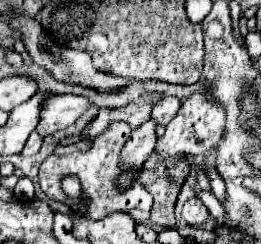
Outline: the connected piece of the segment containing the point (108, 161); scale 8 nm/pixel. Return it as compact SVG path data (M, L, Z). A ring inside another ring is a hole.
M112 121L100 135L96 137L84 137L84 141L90 143L90 147L86 151L78 151L78 153L70 153L70 155L50 155L38 171L40 177L40 187L42 191L56 201L64 201L62 191L60 191L60 179L66 175L76 175L82 183L82 189L86 193L86 197L90 197L90 209L86 209L86 213L90 213L90 219L98 219L98 217L106 217L108 213L114 211L123 211L130 213L134 209L140 211L148 211L152 207L152 195L142 187L138 182L132 184L128 189L120 191L116 187L116 179L120 177L122 169L120 166L120 153L128 137L132 133L132 127L124 121Z

